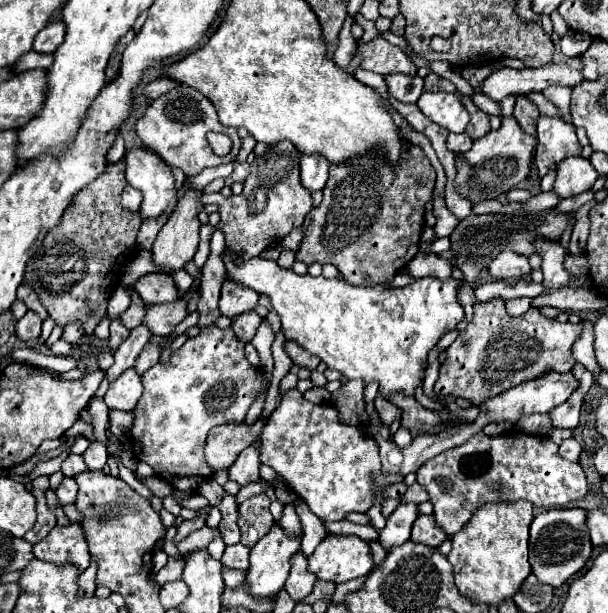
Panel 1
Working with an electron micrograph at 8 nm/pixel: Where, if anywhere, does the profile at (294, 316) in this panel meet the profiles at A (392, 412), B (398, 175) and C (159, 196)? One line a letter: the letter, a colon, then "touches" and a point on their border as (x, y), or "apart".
A: touches (382, 397)
B: touches (360, 285)
C: apart

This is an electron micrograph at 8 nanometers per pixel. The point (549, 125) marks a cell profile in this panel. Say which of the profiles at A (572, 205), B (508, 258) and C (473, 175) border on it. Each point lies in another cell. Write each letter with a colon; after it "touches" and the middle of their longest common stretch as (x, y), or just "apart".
A: apart
B: apart
C: touches (535, 149)

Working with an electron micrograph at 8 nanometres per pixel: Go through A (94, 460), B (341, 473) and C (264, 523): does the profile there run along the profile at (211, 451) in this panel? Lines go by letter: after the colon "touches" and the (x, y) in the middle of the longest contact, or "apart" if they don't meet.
A: apart
B: touches (262, 429)
C: apart

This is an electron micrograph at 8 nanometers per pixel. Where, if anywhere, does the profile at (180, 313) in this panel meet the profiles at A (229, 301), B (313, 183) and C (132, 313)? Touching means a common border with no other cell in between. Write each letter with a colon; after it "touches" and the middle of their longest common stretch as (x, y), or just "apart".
A: apart
B: apart
C: touches (144, 313)

